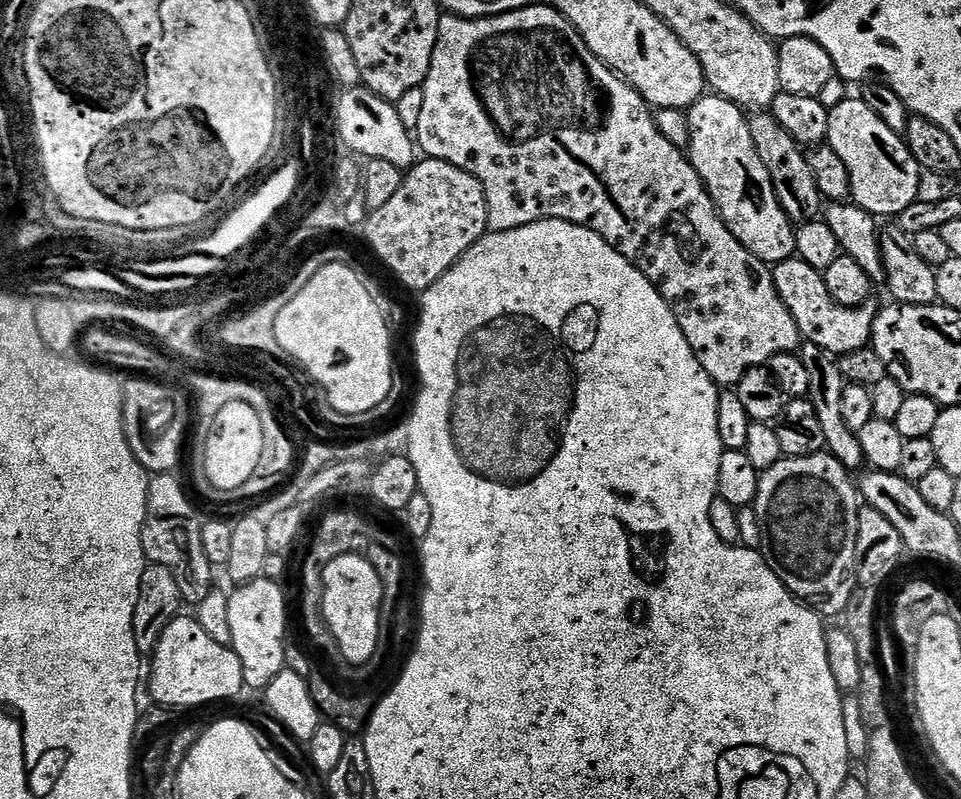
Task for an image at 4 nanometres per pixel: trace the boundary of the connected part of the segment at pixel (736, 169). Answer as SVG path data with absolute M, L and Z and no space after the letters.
M705 94L687 109L690 142L686 155L702 178L726 226L763 264L775 266L796 256L796 228L782 210L774 182L754 150L745 109L724 96Z

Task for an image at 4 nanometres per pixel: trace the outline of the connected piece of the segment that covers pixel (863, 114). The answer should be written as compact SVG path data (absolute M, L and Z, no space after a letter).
M863 98L844 100L829 111L828 117L830 126L826 144L838 154L838 158L842 158L846 170L850 170L851 199L871 216L899 218L902 210L917 200L922 171L920 163L904 143L903 135L890 130L890 126L866 106Z

